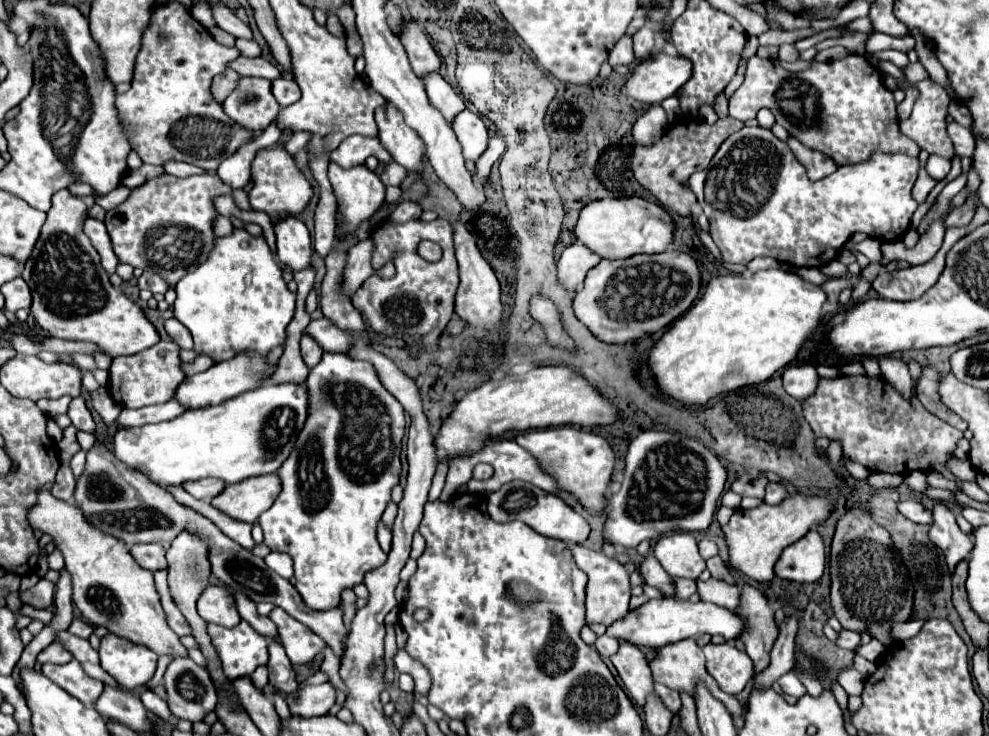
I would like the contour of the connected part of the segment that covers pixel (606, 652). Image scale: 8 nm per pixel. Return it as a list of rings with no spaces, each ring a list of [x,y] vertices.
[[[601,635],[601,637],[597,637],[595,647],[597,647],[597,651],[599,651],[599,655],[601,655],[601,657],[611,657],[611,655],[617,651],[619,643],[617,643],[617,639],[613,639],[613,637]]]

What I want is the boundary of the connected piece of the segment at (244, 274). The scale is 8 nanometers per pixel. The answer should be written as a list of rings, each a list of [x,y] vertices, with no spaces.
[[[235,229],[233,235],[219,239],[205,263],[201,263],[193,273],[185,275],[177,287],[177,299],[173,303],[175,317],[189,329],[195,341],[197,355],[209,355],[215,363],[235,357],[245,351],[255,351],[265,357],[273,347],[285,341],[285,327],[293,319],[295,293],[291,293],[281,277],[281,269],[273,261],[271,249],[263,237],[253,237],[245,229]]]

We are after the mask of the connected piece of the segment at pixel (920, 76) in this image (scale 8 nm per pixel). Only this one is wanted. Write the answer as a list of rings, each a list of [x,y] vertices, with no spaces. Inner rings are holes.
[[[919,61],[916,63],[909,63],[909,65],[901,68],[901,70],[910,83],[919,82],[929,77],[929,74]]]

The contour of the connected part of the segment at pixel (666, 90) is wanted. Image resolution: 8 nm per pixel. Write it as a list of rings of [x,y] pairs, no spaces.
[[[657,53],[641,61],[625,79],[623,87],[627,97],[645,105],[655,105],[673,97],[689,75],[691,63],[687,59]]]

